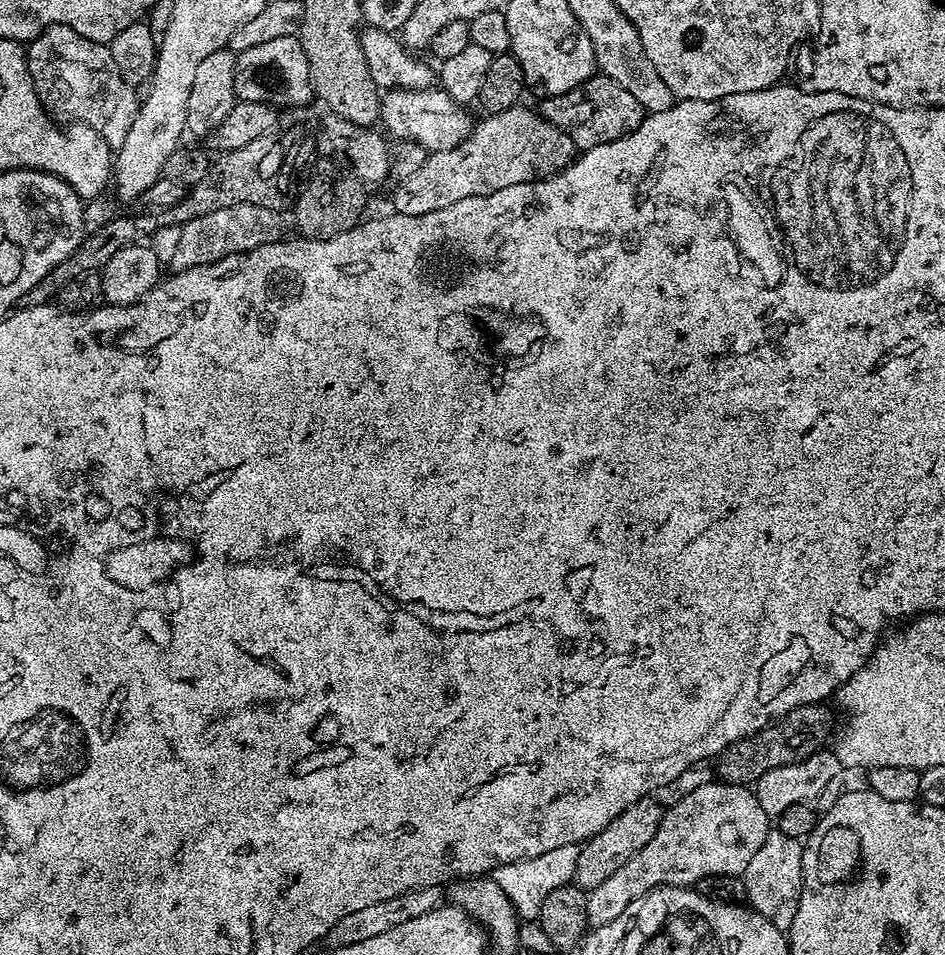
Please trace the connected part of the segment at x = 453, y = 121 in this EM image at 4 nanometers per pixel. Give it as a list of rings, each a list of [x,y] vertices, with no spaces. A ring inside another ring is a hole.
[[[393,88],[380,97],[380,120],[396,135],[397,141],[413,140],[429,154],[450,150],[463,142],[474,127],[474,119],[463,104],[442,90],[412,91]]]

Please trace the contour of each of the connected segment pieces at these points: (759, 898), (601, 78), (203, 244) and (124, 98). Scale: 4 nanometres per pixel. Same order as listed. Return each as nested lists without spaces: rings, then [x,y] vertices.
[[[770,830],[766,834],[766,842],[754,853],[754,858],[746,865],[742,874],[747,903],[766,922],[778,926],[778,930],[787,933],[794,922],[794,914],[798,912],[798,898],[804,885],[802,878],[802,860],[805,857],[805,845],[801,841],[790,838],[790,834],[782,834],[778,830]]]
[[[594,74],[566,94],[541,99],[538,111],[545,120],[563,130],[574,141],[577,149],[609,144],[638,130],[646,115],[646,109],[640,105],[639,98],[619,82],[619,79],[610,76]]]
[[[249,204],[226,206],[226,210],[214,210],[214,214],[202,214],[202,218],[194,218],[180,225],[182,235],[178,241],[178,250],[174,250],[174,258],[170,262],[171,271],[185,272],[194,266],[206,266],[227,256],[242,254],[258,246],[278,242],[285,235],[284,224],[280,218],[282,218],[280,212],[270,210],[266,206]]]
[[[55,24],[52,28],[46,29],[41,36],[31,40],[27,45],[26,55],[34,90],[49,116],[60,122],[90,126],[113,150],[120,148],[122,142],[126,142],[126,134],[130,134],[130,126],[134,126],[134,118],[140,108],[140,100],[132,93],[135,92],[133,85],[126,83],[122,74],[118,74],[118,66],[114,66],[109,45],[82,38],[82,34],[70,30],[70,26]]]

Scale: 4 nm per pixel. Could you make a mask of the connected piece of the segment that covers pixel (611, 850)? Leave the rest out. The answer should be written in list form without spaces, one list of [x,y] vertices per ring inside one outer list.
[[[652,794],[626,806],[626,810],[622,810],[622,814],[618,814],[618,818],[614,818],[614,822],[606,826],[606,830],[594,834],[589,840],[579,845],[580,853],[578,854],[575,883],[585,890],[591,890],[597,888],[602,882],[606,882],[606,878],[610,878],[610,874],[614,874],[618,866],[622,866],[629,858],[639,854],[642,846],[646,846],[646,842],[654,838],[664,813],[665,809]]]

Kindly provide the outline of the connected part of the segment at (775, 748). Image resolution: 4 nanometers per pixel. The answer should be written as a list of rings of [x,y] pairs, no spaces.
[[[827,703],[803,704],[794,710],[790,710],[779,720],[773,720],[762,730],[754,735],[742,738],[726,750],[722,750],[714,760],[714,772],[725,784],[755,785],[766,770],[778,770],[778,766],[790,766],[794,762],[802,762],[821,751],[824,744],[833,735],[832,712],[833,709]]]

